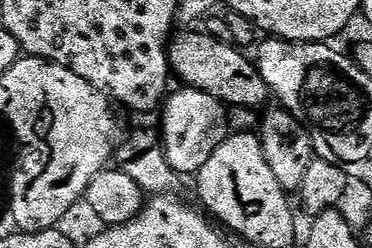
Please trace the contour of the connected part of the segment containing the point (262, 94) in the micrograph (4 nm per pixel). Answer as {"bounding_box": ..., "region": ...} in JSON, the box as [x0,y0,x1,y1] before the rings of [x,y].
{"bounding_box":[167,29,271,108],"region":[[[185,29],[185,32],[177,40],[175,39],[167,47],[169,65],[172,74],[176,78],[178,75],[184,86],[193,87],[197,91],[220,99],[230,108],[261,106],[264,108],[270,102],[271,92],[268,85],[257,72],[254,60],[250,56],[248,59],[245,56],[248,54],[244,50],[238,49],[233,43],[216,40],[206,33],[196,35],[193,29]]]}

